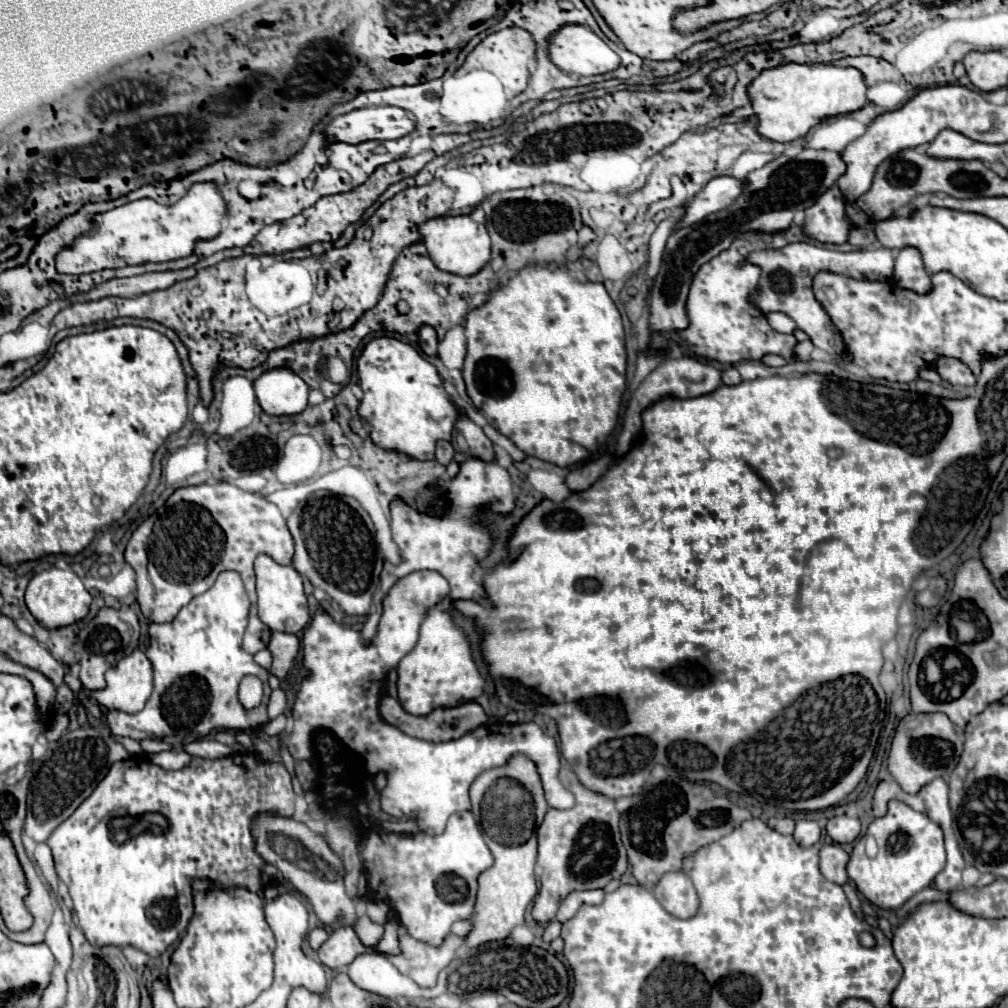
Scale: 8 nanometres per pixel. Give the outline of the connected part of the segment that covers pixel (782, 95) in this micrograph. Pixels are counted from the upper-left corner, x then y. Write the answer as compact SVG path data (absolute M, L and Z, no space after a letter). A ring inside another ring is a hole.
M780 64L776 68L768 68L766 72L760 72L758 78L754 78L754 84L750 84L750 104L758 120L758 134L774 142L792 142L796 138L806 136L824 118L862 108L864 104L868 104L868 98L866 98L866 84L862 80L862 74L856 68L838 68L832 64L814 64L814 66Z

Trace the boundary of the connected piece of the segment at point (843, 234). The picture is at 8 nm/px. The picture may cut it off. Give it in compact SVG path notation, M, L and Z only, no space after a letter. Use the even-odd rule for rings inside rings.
M838 186L826 190L816 204L806 208L804 232L818 242L844 244L848 240L850 228L852 226L846 222L844 212L844 196Z

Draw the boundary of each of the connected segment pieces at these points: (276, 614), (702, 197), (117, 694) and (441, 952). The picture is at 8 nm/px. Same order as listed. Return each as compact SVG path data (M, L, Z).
M260 554L254 562L256 570L256 592L258 592L258 616L272 632L286 632L298 634L310 622L308 600L304 596L302 576L296 572L294 566L282 566L274 562L270 556Z
M718 176L710 180L702 192L698 192L690 204L684 208L684 220L678 224L688 226L704 220L706 216L730 206L746 188L748 180L746 178L734 178L734 176Z
M136 648L130 656L124 656L114 668L110 668L110 670L106 672L106 688L104 688L104 690L87 690L83 687L79 678L72 676L70 673L65 675L64 682L74 693L83 689L85 694L96 700L100 706L110 708L110 710L122 710L122 712L128 712L128 714L140 712L140 710L144 708L146 700L150 698L152 688L154 688L152 664L150 664L148 656L146 656L140 648Z
M400 932L402 954L388 958L404 976L410 976L418 986L430 988L436 984L440 970L454 960L456 950L462 948L462 944L462 938L450 934L442 942L442 946L434 948L430 944L414 940L408 932Z

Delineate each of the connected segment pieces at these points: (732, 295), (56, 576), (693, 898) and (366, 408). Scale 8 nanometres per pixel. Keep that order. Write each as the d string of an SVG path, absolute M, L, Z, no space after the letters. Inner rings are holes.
M734 240L726 252L720 252L714 260L696 272L686 302L690 326L684 330L684 338L696 348L698 356L718 360L722 364L760 360L768 352L782 356L786 362L792 362L796 360L794 346L798 344L794 334L776 332L768 324L766 316L750 302L750 294L754 292L762 272L748 260L750 252L754 252L750 242Z
M50 566L36 574L26 588L26 606L32 612L32 616L40 622L44 628L60 628L68 626L76 620L82 620L88 614L90 608L90 594L84 588L82 580L72 570L62 570L56 566Z
M668 872L654 886L656 900L676 918L690 918L698 910L698 894L692 880L682 872Z
M392 336L370 340L356 368L364 392L358 414L372 426L372 440L382 448L392 448L418 460L432 460L436 440L450 440L458 420L458 410L446 394L436 368L416 348Z

